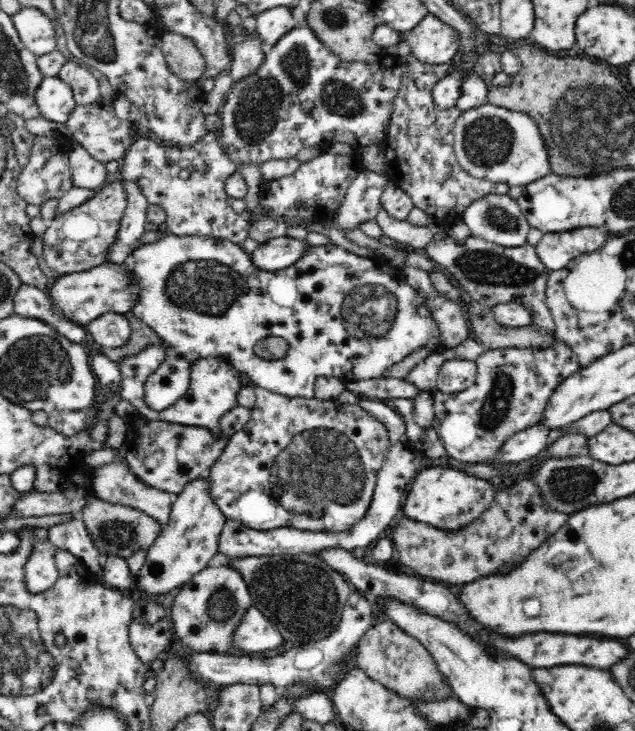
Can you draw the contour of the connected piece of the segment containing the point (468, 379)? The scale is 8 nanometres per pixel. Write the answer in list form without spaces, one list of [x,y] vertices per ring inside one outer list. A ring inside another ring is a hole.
[[[459,356],[443,362],[438,371],[436,390],[446,394],[458,393],[471,388],[477,376],[476,363]]]

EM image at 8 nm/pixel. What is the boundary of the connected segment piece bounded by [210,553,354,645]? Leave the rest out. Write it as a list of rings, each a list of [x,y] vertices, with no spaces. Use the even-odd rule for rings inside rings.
[[[284,553],[242,558],[214,554],[214,557],[210,565],[218,563],[236,569],[248,585],[254,606],[285,639],[300,645],[326,638],[339,625],[342,610],[354,591],[347,578],[317,554]]]

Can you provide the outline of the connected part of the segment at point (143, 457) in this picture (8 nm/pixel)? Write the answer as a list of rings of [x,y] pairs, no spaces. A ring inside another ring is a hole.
[[[236,406],[222,414],[217,429],[204,426],[188,426],[168,421],[152,421],[138,414],[131,418],[121,450],[136,479],[175,497],[188,482],[208,472],[220,458],[230,437],[250,420],[251,409]]]

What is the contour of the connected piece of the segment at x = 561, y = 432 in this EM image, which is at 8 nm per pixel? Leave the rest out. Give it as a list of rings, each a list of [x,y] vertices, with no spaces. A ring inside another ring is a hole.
[[[601,410],[590,412],[590,414],[583,416],[580,420],[574,420],[570,424],[566,424],[566,426],[552,429],[547,438],[546,448],[553,442],[556,442],[560,437],[566,435],[584,435],[584,437],[590,438],[602,432],[610,424],[612,424],[610,411]]]

